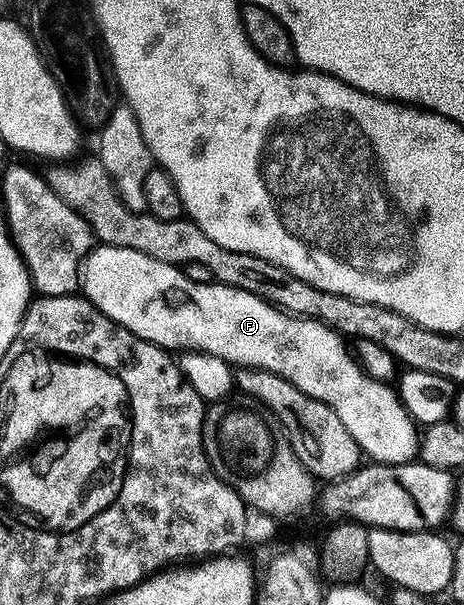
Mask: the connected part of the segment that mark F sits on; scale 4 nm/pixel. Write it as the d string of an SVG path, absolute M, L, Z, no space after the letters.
M102 245L95 248L85 262L81 288L86 300L91 301L105 317L148 343L167 351L182 349L207 353L216 359L224 359L231 367L238 369L271 372L292 383L304 395L330 405L332 411L340 415L340 423L344 423L352 439L356 439L359 449L371 462L379 465L408 465L417 458L414 456L418 453L419 426L391 386L389 389L384 382L369 377L362 370L361 363L350 354L346 346L346 337L324 322L295 316L248 291L233 289L221 283L201 285L182 273L185 272L179 266L160 263L160 259L152 259L140 251Z

